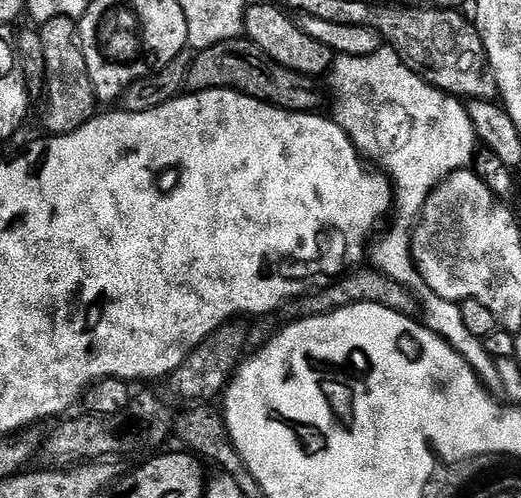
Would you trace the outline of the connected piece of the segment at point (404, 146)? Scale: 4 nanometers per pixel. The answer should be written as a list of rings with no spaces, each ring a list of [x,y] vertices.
[[[382,48],[376,50],[371,56],[347,56],[346,54],[340,55],[335,62],[335,74],[337,70],[337,79],[333,82],[333,111],[331,111],[331,117],[334,122],[338,122],[343,128],[343,132],[348,134],[349,139],[353,142],[353,145],[357,147],[358,151],[366,159],[374,158],[378,162],[380,169],[384,171],[390,182],[393,183],[393,200],[395,203],[395,215],[397,214],[397,223],[393,226],[393,231],[390,234],[385,234],[381,239],[378,237],[376,241],[372,243],[371,246],[371,258],[373,254],[372,265],[376,269],[380,270],[382,274],[386,274],[391,280],[395,280],[403,288],[407,288],[410,294],[417,299],[420,309],[423,311],[425,309],[425,318],[423,317],[424,325],[428,326],[430,330],[435,331],[443,341],[447,344],[451,344],[451,348],[455,348],[455,352],[459,352],[459,356],[463,356],[463,360],[467,360],[467,364],[475,372],[475,376],[479,379],[482,384],[484,384],[486,390],[494,396],[501,396],[505,394],[505,382],[501,378],[501,373],[497,367],[497,359],[494,358],[487,352],[487,348],[484,347],[482,339],[476,338],[470,330],[466,328],[463,324],[463,316],[461,315],[460,305],[456,302],[448,302],[443,300],[440,296],[436,294],[431,287],[425,283],[423,276],[419,272],[416,262],[413,261],[413,235],[411,231],[414,229],[415,223],[420,215],[421,209],[425,207],[425,201],[429,199],[429,193],[436,186],[439,185],[442,180],[447,176],[454,174],[456,170],[467,170],[474,165],[475,159],[479,153],[479,141],[476,134],[475,128],[472,126],[472,120],[469,119],[468,112],[466,110],[466,103],[460,98],[454,98],[451,94],[444,94],[442,90],[437,89],[436,86],[427,84],[423,81],[420,76],[415,72],[411,72],[411,68],[407,68],[407,64],[403,64],[403,60],[398,54],[394,52],[391,48]]]

